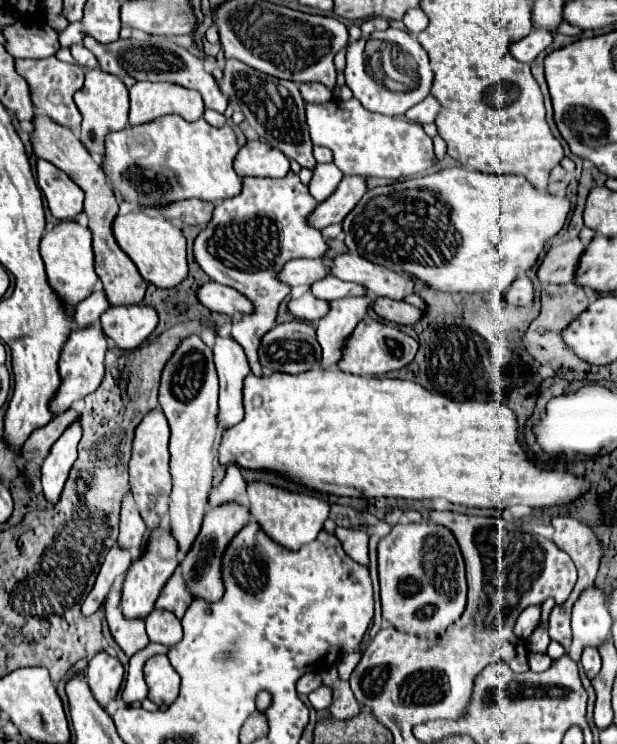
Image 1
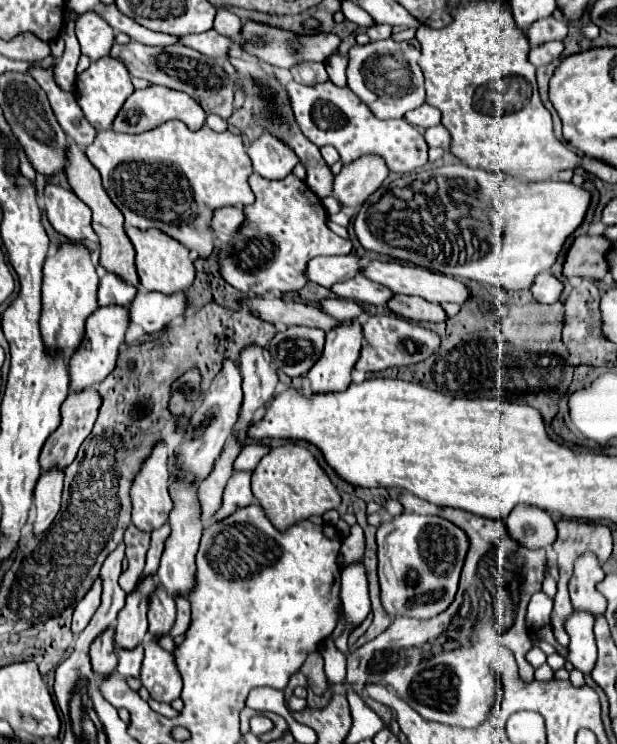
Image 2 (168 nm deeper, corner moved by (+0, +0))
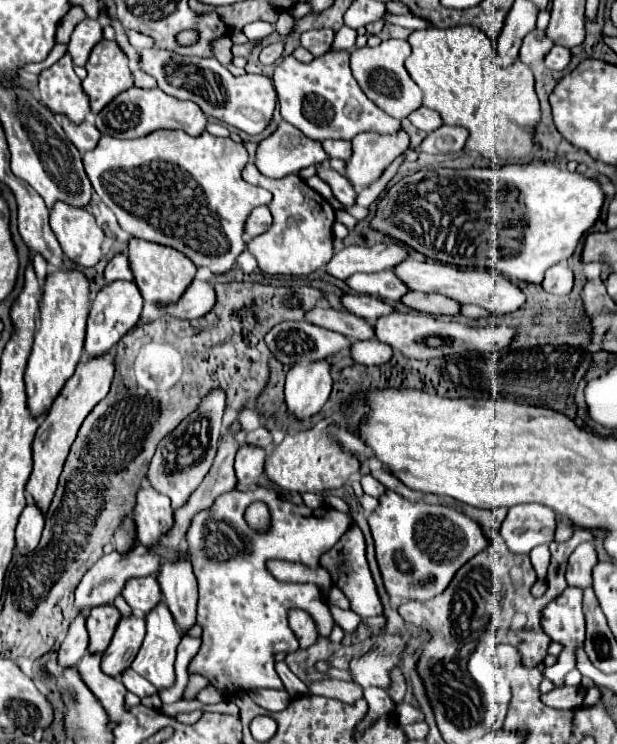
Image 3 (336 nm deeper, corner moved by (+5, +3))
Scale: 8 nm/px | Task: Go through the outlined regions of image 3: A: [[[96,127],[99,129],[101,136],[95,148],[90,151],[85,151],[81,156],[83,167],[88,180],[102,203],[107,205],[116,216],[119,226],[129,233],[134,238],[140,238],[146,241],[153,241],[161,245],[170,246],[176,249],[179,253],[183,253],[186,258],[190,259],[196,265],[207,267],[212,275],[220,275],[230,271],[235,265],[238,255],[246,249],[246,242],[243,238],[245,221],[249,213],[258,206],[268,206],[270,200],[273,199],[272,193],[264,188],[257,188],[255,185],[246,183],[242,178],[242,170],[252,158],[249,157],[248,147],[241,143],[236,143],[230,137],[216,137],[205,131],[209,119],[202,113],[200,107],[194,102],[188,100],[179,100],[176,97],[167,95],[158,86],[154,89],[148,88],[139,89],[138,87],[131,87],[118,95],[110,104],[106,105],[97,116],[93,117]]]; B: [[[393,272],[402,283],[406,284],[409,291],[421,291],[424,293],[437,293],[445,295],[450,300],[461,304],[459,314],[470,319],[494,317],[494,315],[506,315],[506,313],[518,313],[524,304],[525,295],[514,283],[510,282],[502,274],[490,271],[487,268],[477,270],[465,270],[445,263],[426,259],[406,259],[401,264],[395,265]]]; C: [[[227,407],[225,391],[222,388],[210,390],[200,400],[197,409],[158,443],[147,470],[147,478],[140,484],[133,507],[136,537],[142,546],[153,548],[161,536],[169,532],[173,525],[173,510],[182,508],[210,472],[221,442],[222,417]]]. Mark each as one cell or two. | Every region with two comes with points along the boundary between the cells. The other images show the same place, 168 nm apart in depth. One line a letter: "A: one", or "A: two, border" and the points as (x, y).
A: two, border (204, 131), (191, 136), (179, 128), (158, 128), (135, 138), (101, 134)
B: two, border (461, 304), (468, 302), (479, 305), (490, 315)
C: two, border (146, 479), (170, 499), (172, 510)

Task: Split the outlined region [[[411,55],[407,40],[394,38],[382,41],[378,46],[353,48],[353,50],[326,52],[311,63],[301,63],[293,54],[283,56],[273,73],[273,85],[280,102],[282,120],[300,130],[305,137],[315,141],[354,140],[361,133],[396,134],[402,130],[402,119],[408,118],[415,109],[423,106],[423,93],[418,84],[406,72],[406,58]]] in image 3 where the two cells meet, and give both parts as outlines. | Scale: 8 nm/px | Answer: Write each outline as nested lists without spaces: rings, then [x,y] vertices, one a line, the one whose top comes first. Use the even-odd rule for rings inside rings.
[[[394,38],[382,41],[378,46],[368,46],[353,48],[350,50],[349,65],[360,89],[365,93],[375,105],[382,111],[402,120],[415,109],[423,106],[423,93],[418,84],[412,80],[406,72],[406,58],[411,55],[411,45],[407,40]]]
[[[348,51],[326,52],[326,54],[314,58],[311,63],[301,63],[294,58],[293,54],[283,56],[278,61],[278,66],[273,73],[273,85],[280,102],[280,115],[282,120],[290,123],[300,130],[305,137],[315,141],[333,140],[354,140],[354,137],[361,133],[378,133],[382,135],[396,134],[402,130],[401,121],[390,117],[375,105],[360,89],[349,65]]]

